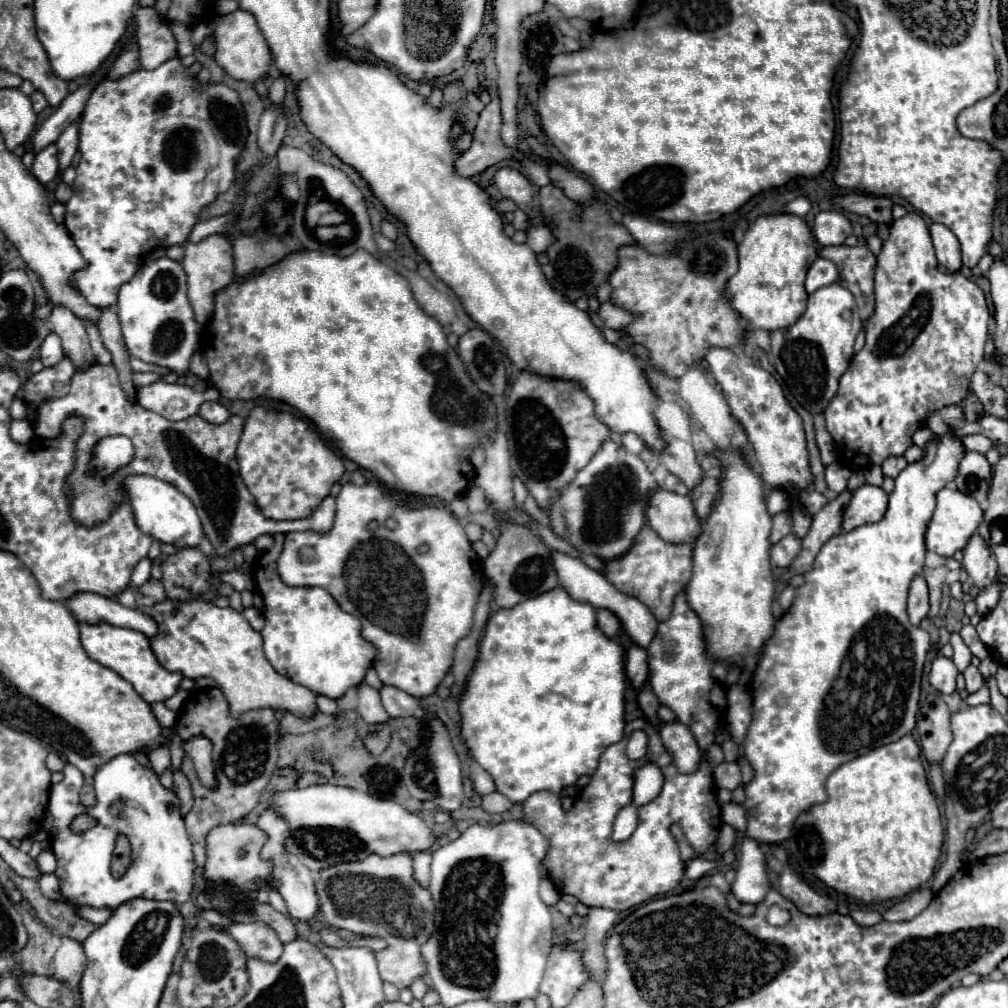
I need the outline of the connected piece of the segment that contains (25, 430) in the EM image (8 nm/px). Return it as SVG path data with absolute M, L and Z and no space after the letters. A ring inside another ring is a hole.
M14 420L10 428L10 436L18 444L26 444L32 440L32 424L28 420Z

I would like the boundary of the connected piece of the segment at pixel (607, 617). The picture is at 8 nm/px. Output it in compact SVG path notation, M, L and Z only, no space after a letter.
M602 608L596 610L596 618L598 618L598 626L600 626L600 630L602 630L606 636L614 638L614 636L620 634L622 624L620 624L620 620L618 620L610 610L602 610Z

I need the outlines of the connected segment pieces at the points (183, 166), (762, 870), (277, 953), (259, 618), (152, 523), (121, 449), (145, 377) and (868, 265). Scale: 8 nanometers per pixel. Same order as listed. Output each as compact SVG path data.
M180 58L166 60L156 70L136 70L120 80L104 78L98 82L78 120L78 148L82 158L64 216L68 232L90 264L86 270L74 274L74 282L90 304L100 308L114 306L122 282L128 282L136 274L146 254L154 248L182 244L186 250L184 266L188 268L188 300L194 308L196 322L204 326L210 320L216 294L234 280L232 246L222 236L210 236L198 244L190 244L188 234L198 222L200 210L234 182L236 158L244 150L246 136L248 128L238 94L224 84L200 84L186 72Z
M744 836L740 852L742 852L740 854L740 866L736 870L736 880L734 880L730 892L742 904L758 906L770 890L764 854L762 854L762 848L758 846L758 842L754 842L746 836Z
M264 922L232 924L226 928L242 946L248 958L262 958L264 962L276 962L282 956L282 942Z
M244 608L244 612L242 612L242 614L246 616L246 620L250 622L250 626L252 626L252 628L260 630L260 626L264 626L264 616L262 616L262 612L260 612L260 610L256 610L256 608Z
M134 474L130 478L124 478L122 488L128 496L132 510L134 510L136 526L144 534L150 534L152 538L166 542L166 544L172 544L176 548L198 546L198 542L204 538L202 524L200 524L200 518L196 514L194 504L190 502L190 498L186 498L182 492L178 492L168 482L162 482L154 476L148 476L148 474Z
M112 436L104 438L96 444L94 456L92 456L92 468L102 476L110 476L120 466L128 464L132 460L134 448L132 442L126 436Z
M134 372L134 384L140 388L140 386L148 386L148 384L154 384L162 380L160 374L154 374L154 372Z
M866 244L850 246L826 246L820 254L826 260L832 260L840 272L840 284L848 288L856 302L862 320L868 320L874 314L874 268L876 256Z

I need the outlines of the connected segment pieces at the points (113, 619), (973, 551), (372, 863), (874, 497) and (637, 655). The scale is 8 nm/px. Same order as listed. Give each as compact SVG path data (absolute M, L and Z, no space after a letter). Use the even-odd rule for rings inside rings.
M90 592L76 594L70 600L66 600L66 606L70 608L70 612L78 622L88 624L106 622L118 628L132 628L146 634L146 638L154 638L154 634L158 634L158 624L154 622L154 618L136 608L126 608L120 602L104 598L100 594Z
M976 534L970 538L968 546L964 548L964 568L972 586L978 590L988 588L990 584L998 582L998 564L990 550L990 546Z
M402 852L388 858L382 856L368 856L362 862L344 862L330 866L320 872L320 880L316 882L316 892L320 898L320 912L326 916L328 924L336 928L346 928L364 936L378 936L388 942L384 952L378 952L378 970L382 980L392 982L396 988L408 988L416 976L426 972L426 962L420 954L420 946L430 938L434 930L434 902L430 892L422 888L412 878L412 856Z
M872 484L860 486L854 492L844 512L844 522L842 522L844 532L850 532L864 524L880 522L886 514L886 508L888 508L888 494L880 486L872 486Z
M632 644L632 648L628 650L628 660L626 660L626 676L630 680L630 684L640 690L642 686L646 686L646 678L648 678L648 660L646 660L646 650Z

